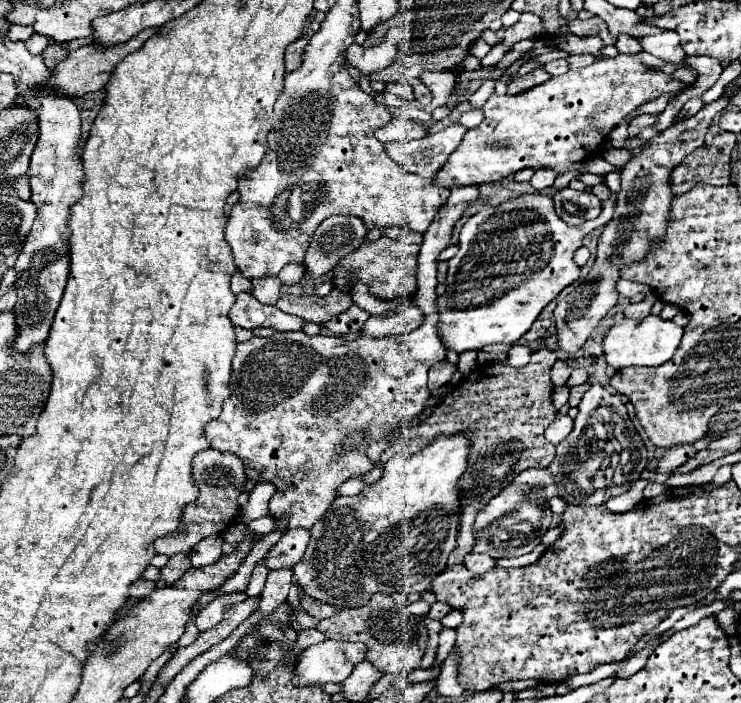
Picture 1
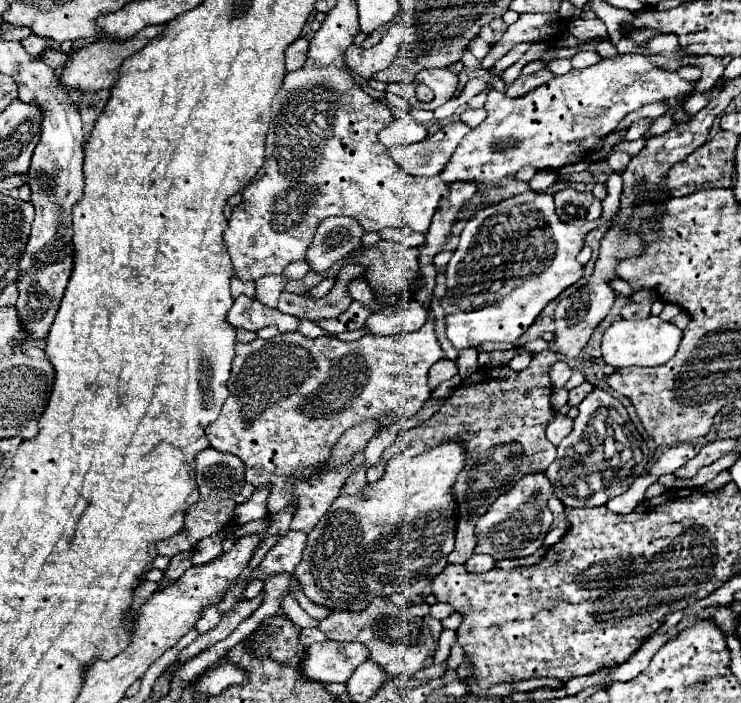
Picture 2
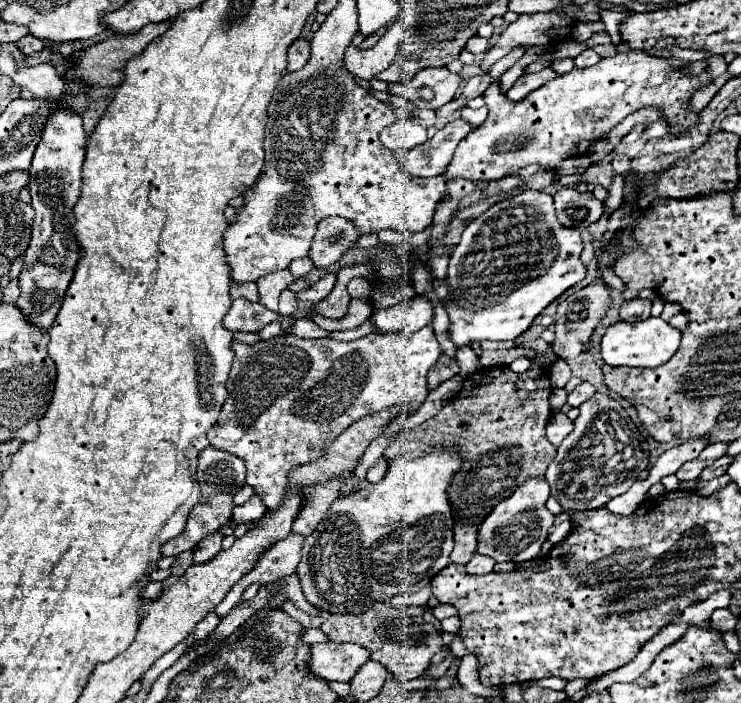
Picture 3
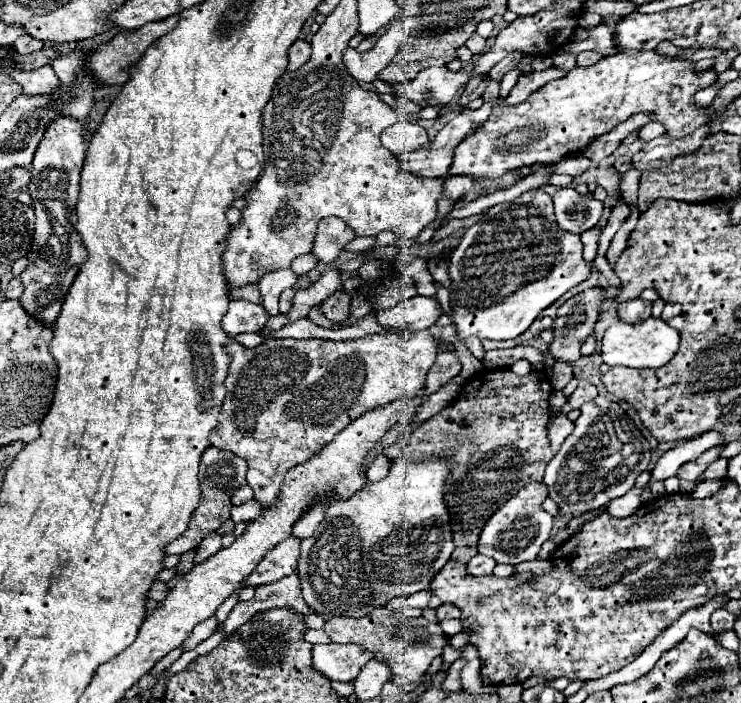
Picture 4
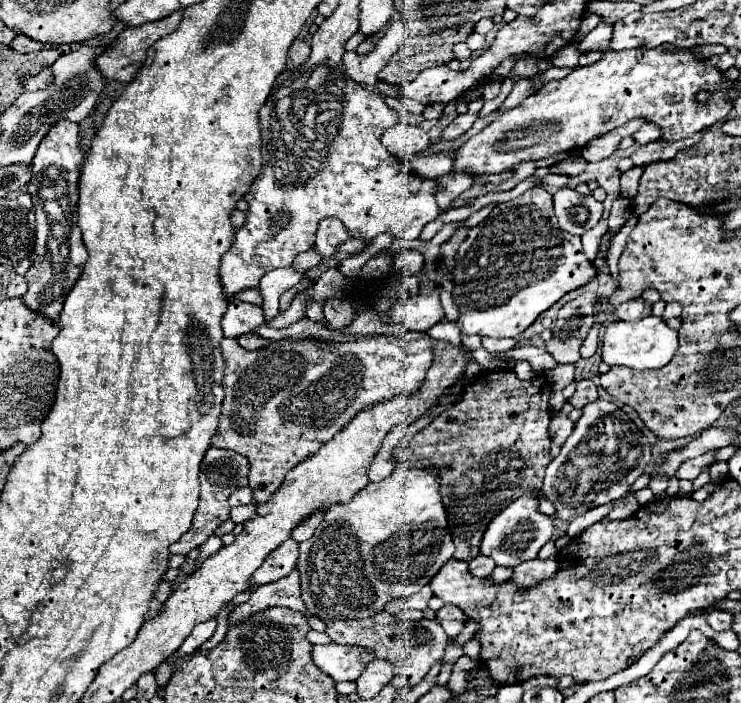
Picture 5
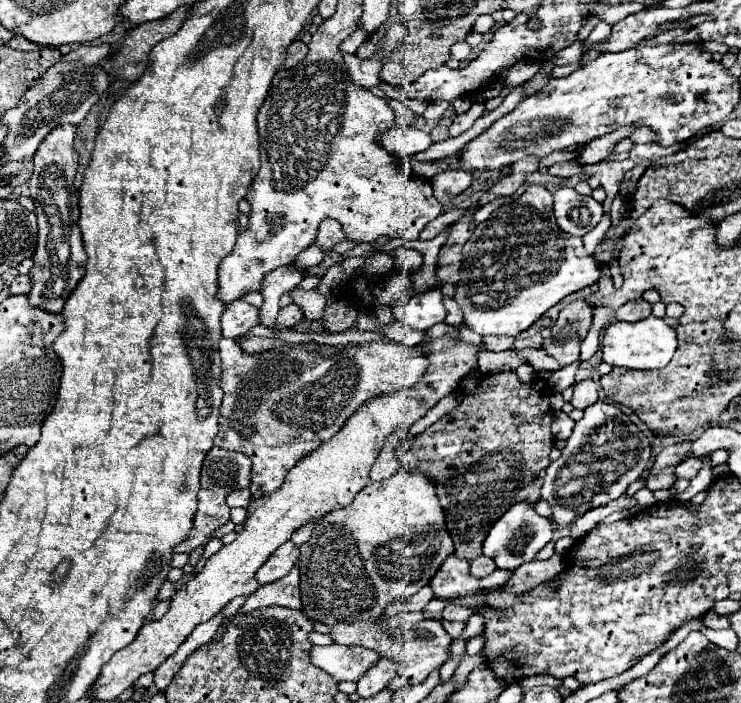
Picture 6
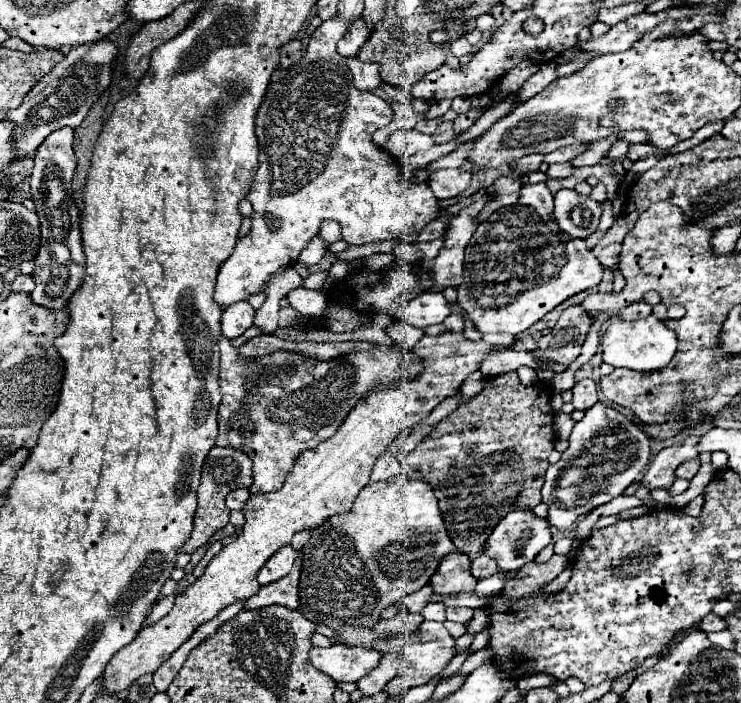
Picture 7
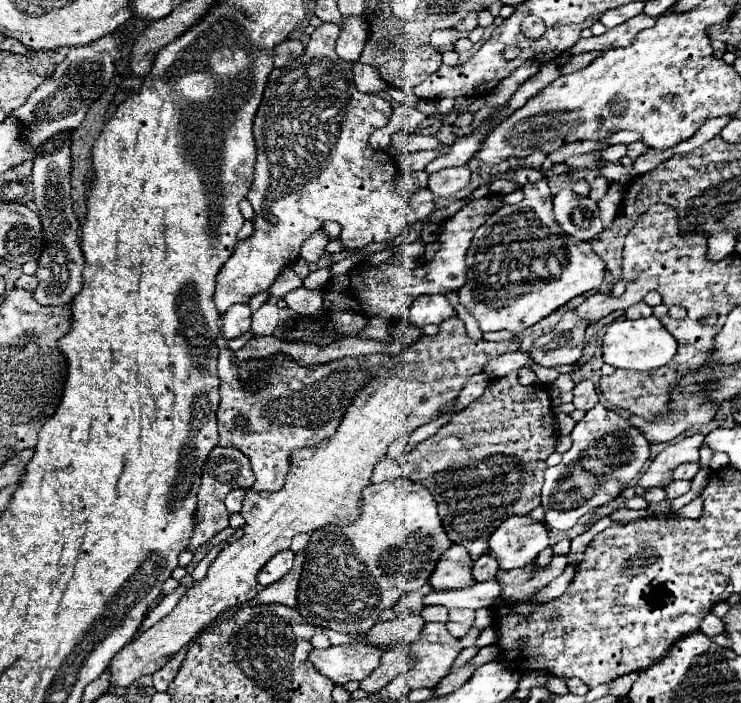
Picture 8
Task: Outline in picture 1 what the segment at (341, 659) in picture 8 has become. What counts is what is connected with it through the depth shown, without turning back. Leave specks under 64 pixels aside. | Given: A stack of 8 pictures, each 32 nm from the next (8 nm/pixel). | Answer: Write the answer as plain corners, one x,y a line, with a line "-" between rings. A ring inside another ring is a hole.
324,640
302,652
294,670
294,684
312,686
326,682
344,682
356,664
366,658
366,646
360,642

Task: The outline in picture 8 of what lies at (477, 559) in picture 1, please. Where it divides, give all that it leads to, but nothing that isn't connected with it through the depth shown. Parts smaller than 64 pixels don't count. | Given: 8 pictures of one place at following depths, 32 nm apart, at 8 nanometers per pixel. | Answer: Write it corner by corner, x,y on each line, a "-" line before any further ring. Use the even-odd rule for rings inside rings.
484,554
482,558
478,558
474,562
474,568
472,568
472,576
476,582
486,582
486,580
492,580
496,574
498,574
498,564
496,560
492,560
492,556

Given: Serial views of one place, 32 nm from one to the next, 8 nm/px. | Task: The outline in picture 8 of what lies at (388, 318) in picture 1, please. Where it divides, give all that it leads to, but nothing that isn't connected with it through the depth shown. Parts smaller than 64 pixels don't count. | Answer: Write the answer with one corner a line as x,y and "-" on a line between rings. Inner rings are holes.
420,296
410,308
412,324
426,326
426,324
442,324
444,320
456,316
456,308
446,300
446,296

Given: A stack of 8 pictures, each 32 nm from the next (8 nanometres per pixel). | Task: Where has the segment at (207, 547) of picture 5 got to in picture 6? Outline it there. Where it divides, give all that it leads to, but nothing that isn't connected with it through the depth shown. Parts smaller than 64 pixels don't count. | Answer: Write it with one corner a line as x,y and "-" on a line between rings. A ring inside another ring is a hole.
212,538
212,540
210,540
206,546
204,546
204,554
202,554
200,562
196,564
196,570
194,570
194,572
198,574
198,572
204,568
204,564
208,562
208,558
210,558
212,554
216,554
220,548
222,548
222,540
218,540
218,538

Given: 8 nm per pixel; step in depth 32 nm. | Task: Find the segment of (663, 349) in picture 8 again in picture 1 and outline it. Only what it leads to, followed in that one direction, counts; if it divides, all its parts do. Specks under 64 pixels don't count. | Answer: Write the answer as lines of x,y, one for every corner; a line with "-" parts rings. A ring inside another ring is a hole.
650,314
644,320
622,320
614,324
604,334
602,348
606,362
616,370
624,366
660,366
674,356
680,340
682,340
680,326
676,326
672,320
662,320
660,316

